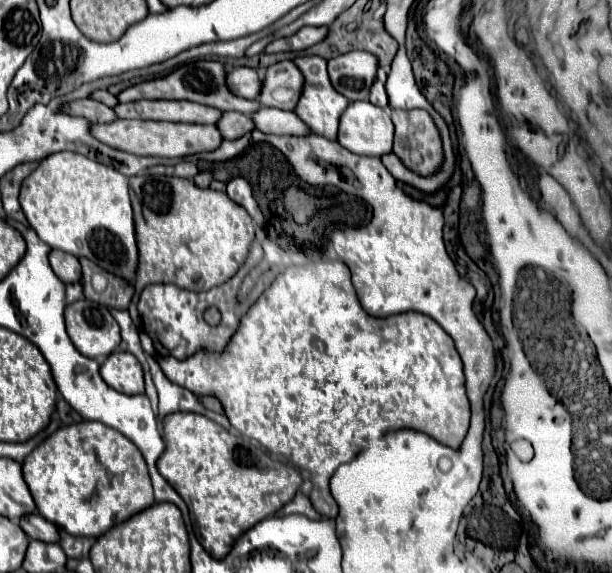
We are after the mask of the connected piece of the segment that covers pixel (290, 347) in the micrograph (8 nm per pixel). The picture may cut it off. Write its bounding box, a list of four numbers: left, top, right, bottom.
[159,261,469,517]

